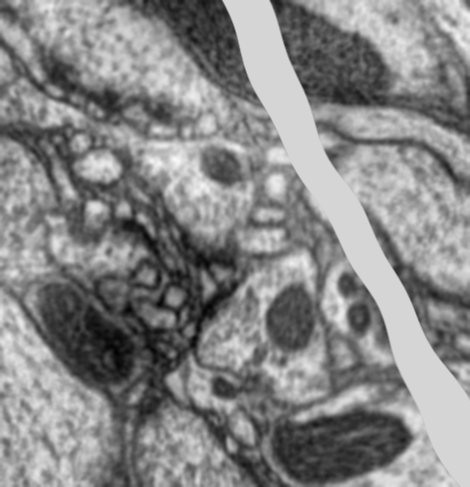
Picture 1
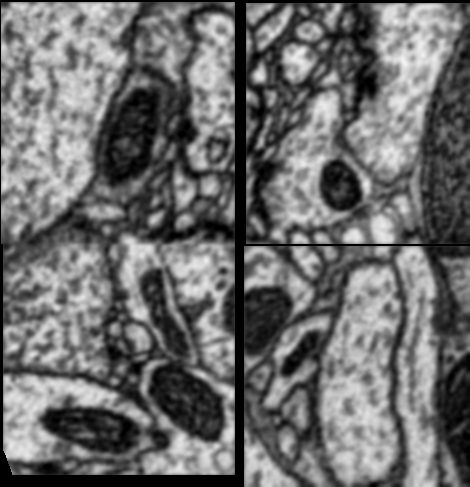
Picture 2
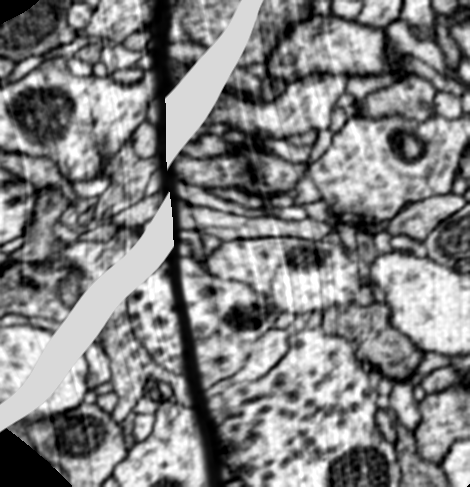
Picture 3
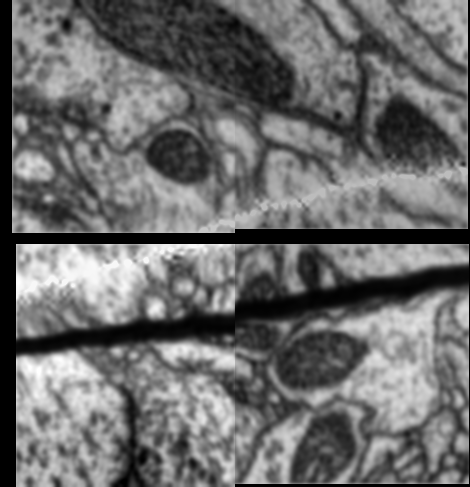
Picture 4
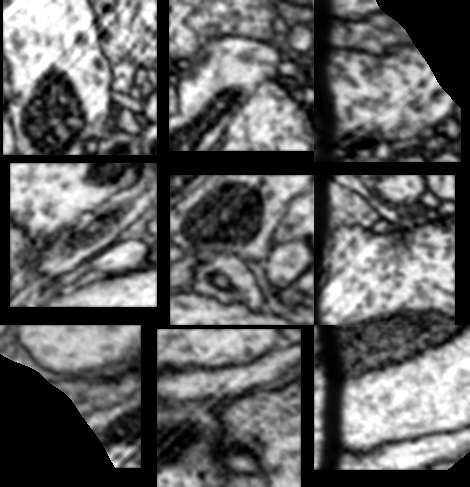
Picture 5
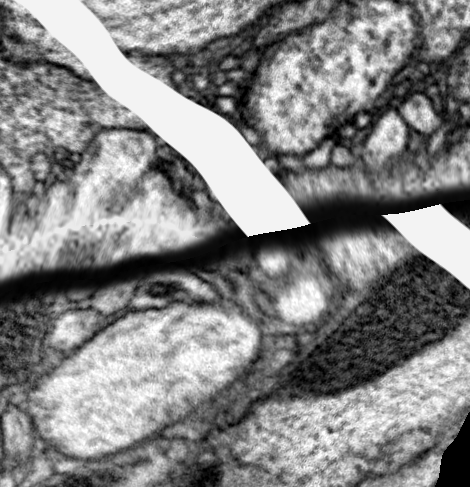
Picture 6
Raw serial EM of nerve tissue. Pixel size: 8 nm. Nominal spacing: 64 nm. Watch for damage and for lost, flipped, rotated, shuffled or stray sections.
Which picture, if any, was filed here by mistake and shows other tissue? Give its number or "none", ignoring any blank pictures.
3

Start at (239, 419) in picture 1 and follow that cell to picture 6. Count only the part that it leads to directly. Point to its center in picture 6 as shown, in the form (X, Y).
(53, 205)

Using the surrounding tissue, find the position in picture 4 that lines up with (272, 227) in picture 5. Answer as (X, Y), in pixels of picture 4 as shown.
(243, 275)

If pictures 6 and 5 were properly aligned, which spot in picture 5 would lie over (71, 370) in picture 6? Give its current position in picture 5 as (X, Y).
(104, 289)

